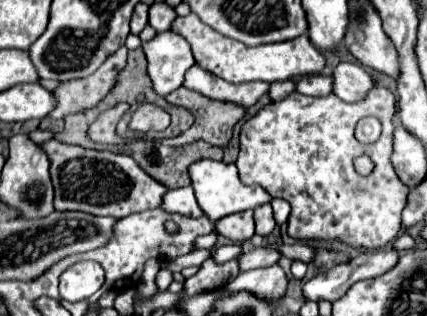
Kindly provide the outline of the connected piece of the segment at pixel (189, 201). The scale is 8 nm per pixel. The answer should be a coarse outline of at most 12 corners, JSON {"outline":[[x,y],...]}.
{"outline":[[191,186],[167,190],[165,212],[203,216]]}

